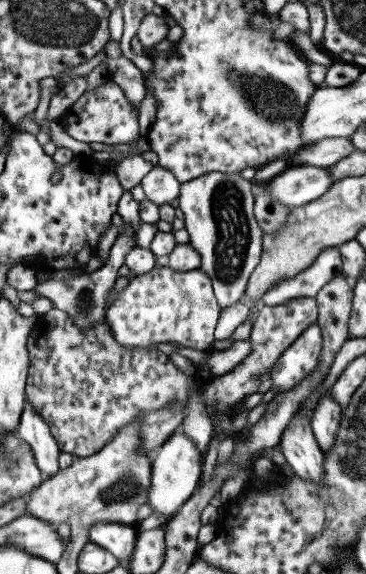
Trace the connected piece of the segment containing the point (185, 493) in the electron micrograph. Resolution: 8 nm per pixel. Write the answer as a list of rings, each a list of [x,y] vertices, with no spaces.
[[[180,424],[177,430],[159,446],[155,457],[150,462],[151,488],[148,492],[146,503],[151,507],[151,513],[161,514],[165,519],[173,517],[173,514],[183,505],[187,499],[199,487],[201,477],[201,456],[191,440],[182,430]]]

